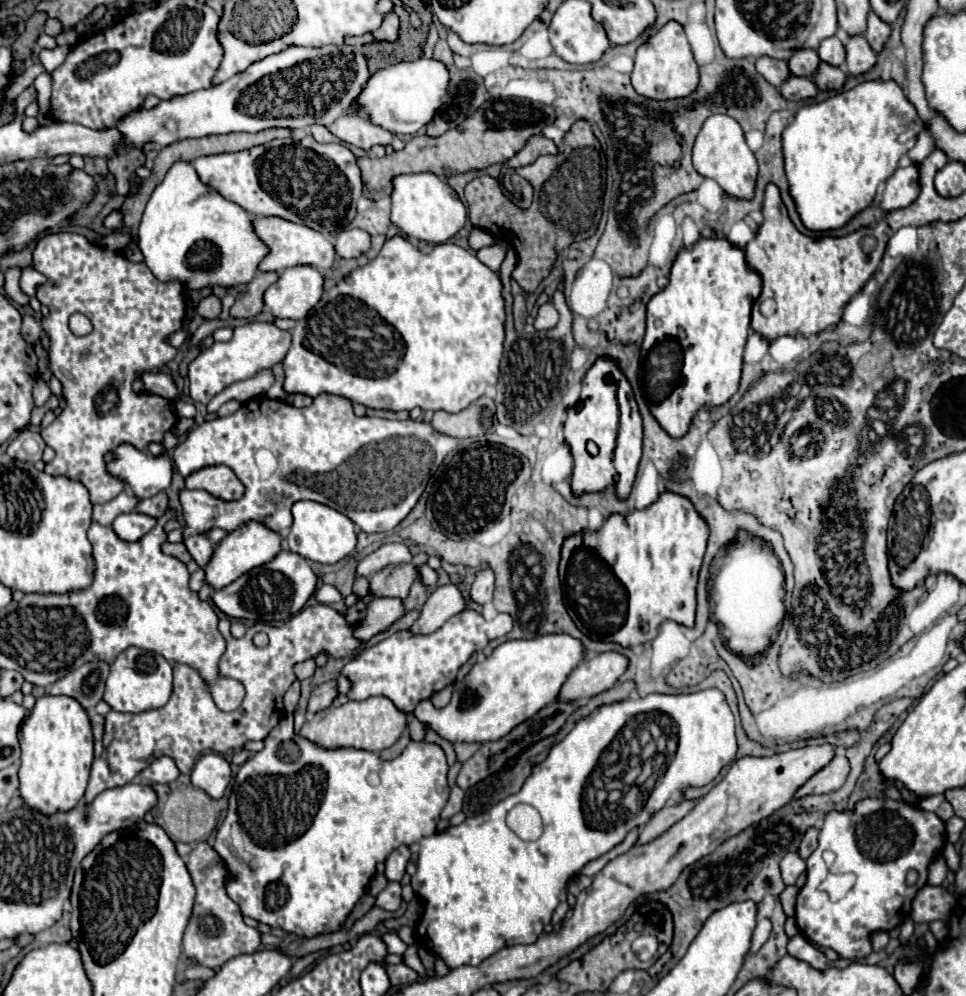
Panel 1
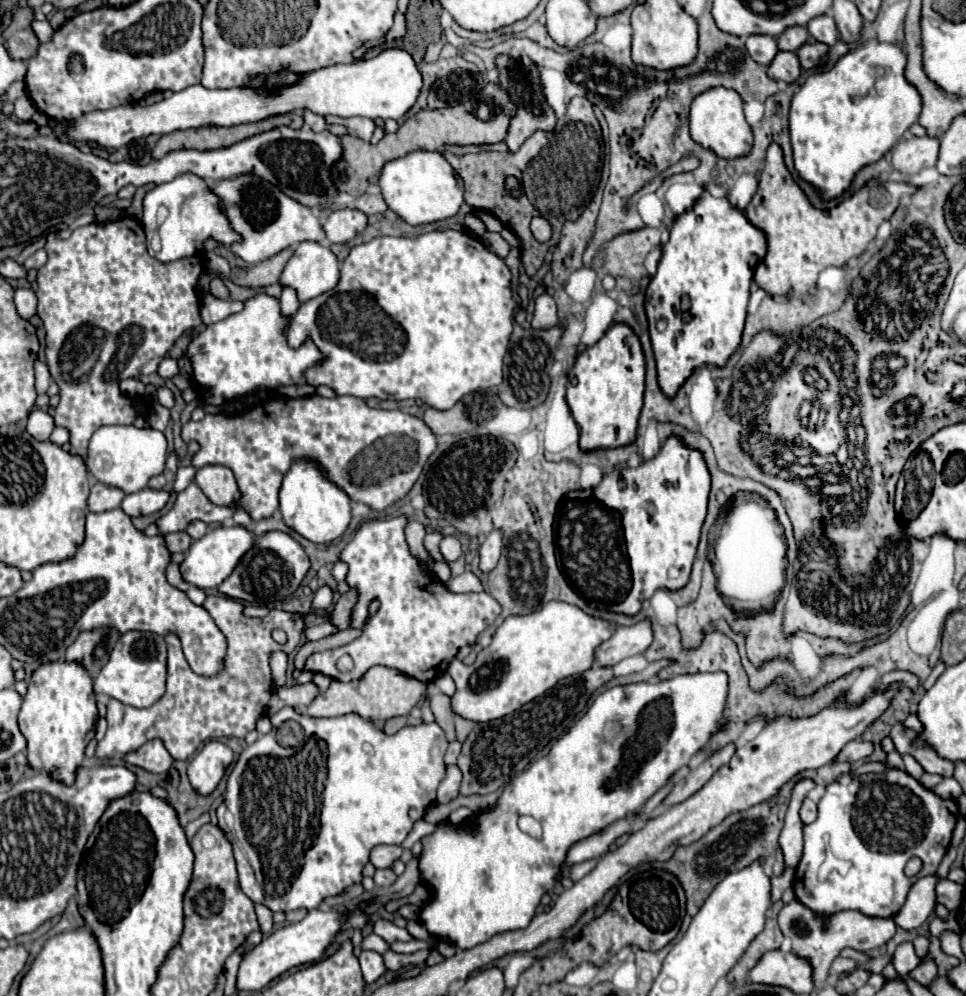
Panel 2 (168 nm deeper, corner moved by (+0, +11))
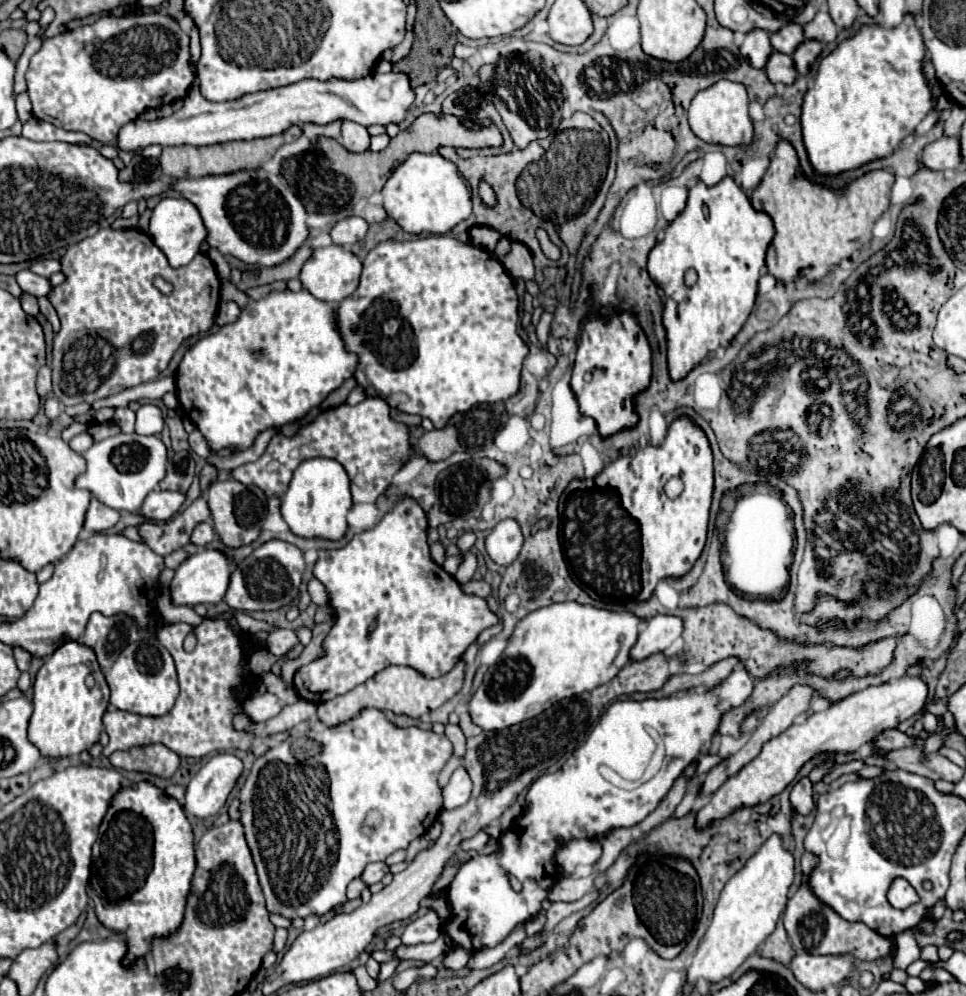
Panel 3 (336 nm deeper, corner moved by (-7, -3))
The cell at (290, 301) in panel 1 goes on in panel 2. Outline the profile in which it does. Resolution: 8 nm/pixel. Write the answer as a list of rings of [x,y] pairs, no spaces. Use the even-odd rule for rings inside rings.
[[[300,242],[284,266],[280,284],[294,288],[300,302],[312,300],[338,284],[340,268],[326,244]]]

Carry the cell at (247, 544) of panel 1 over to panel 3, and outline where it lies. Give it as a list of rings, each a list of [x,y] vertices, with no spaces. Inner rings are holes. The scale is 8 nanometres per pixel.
[[[199,550],[197,554],[189,556],[177,570],[171,580],[171,604],[173,606],[197,606],[197,604],[217,604],[223,600],[229,576],[233,572],[231,562],[219,550]]]

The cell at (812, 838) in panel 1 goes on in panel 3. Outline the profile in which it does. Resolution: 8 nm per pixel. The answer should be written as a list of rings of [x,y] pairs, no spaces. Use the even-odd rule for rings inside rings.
[[[801,778],[793,790],[791,790],[791,804],[799,814],[809,814],[813,810],[813,798],[811,798],[811,780]]]

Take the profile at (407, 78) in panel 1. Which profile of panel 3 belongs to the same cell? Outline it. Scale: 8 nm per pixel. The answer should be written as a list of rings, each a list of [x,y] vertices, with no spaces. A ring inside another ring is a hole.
[[[369,74],[361,80],[303,80],[289,86],[247,94],[231,102],[209,102],[199,94],[199,86],[193,84],[185,96],[185,104],[171,118],[159,118],[155,122],[145,122],[141,118],[125,124],[119,130],[117,146],[121,150],[141,150],[149,144],[159,146],[209,146],[229,140],[253,140],[285,132],[293,124],[329,124],[333,120],[353,120],[363,126],[401,122],[415,100],[413,88],[407,74]]]

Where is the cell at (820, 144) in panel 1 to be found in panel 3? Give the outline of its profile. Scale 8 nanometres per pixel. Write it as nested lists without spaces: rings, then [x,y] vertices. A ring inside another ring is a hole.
[[[905,14],[903,22],[895,28],[883,28],[879,24],[863,24],[851,38],[845,38],[841,40],[835,50],[821,60],[819,64],[819,72],[817,72],[817,78],[811,86],[811,90],[807,90],[805,94],[805,102],[803,102],[803,114],[801,114],[801,126],[803,126],[803,142],[805,142],[805,148],[807,148],[807,154],[809,154],[809,160],[813,164],[813,168],[823,174],[823,176],[833,176],[833,174],[839,174],[839,172],[845,172],[845,170],[853,170],[853,168],[859,168],[875,158],[883,158],[883,156],[889,156],[905,136],[913,134],[915,126],[925,118],[925,114],[933,108],[933,94],[931,94],[931,86],[923,74],[923,58],[927,56],[927,50],[925,50],[925,44],[923,44],[923,38],[921,38],[921,32],[919,28],[915,26],[915,16],[913,14]]]

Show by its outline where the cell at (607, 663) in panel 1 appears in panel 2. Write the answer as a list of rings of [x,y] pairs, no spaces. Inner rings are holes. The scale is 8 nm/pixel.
[[[642,620],[640,624],[628,628],[616,626],[612,636],[596,648],[594,662],[600,664],[602,668],[612,668],[614,664],[628,656],[642,654],[650,646],[650,642],[652,642],[650,620]]]

